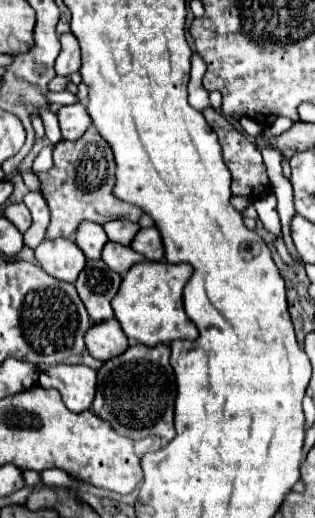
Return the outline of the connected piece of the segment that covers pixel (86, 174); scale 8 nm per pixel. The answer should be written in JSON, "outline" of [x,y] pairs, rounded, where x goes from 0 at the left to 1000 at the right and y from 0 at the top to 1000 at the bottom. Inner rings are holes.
{"outline":[[[289,241],[276,249],[276,257],[251,268],[251,272],[187,272],[168,288],[168,322],[143,334],[117,334],[124,346],[124,365],[130,376],[143,380],[143,388],[156,392],[162,403],[162,431],[149,442],[149,461],[181,461],[181,458],[225,458],[238,450],[238,442],[251,438],[257,427],[283,423],[302,431],[333,431],[346,423],[333,419],[359,419],[359,423],[384,423],[384,419],[422,419],[422,427],[435,431],[441,419],[454,415],[454,407],[416,392],[378,388],[371,380],[359,380],[352,365],[365,357],[365,311],[359,311],[359,295],[352,284],[340,276],[327,276],[327,268],[314,264],[314,257],[302,253],[302,245]]]}

